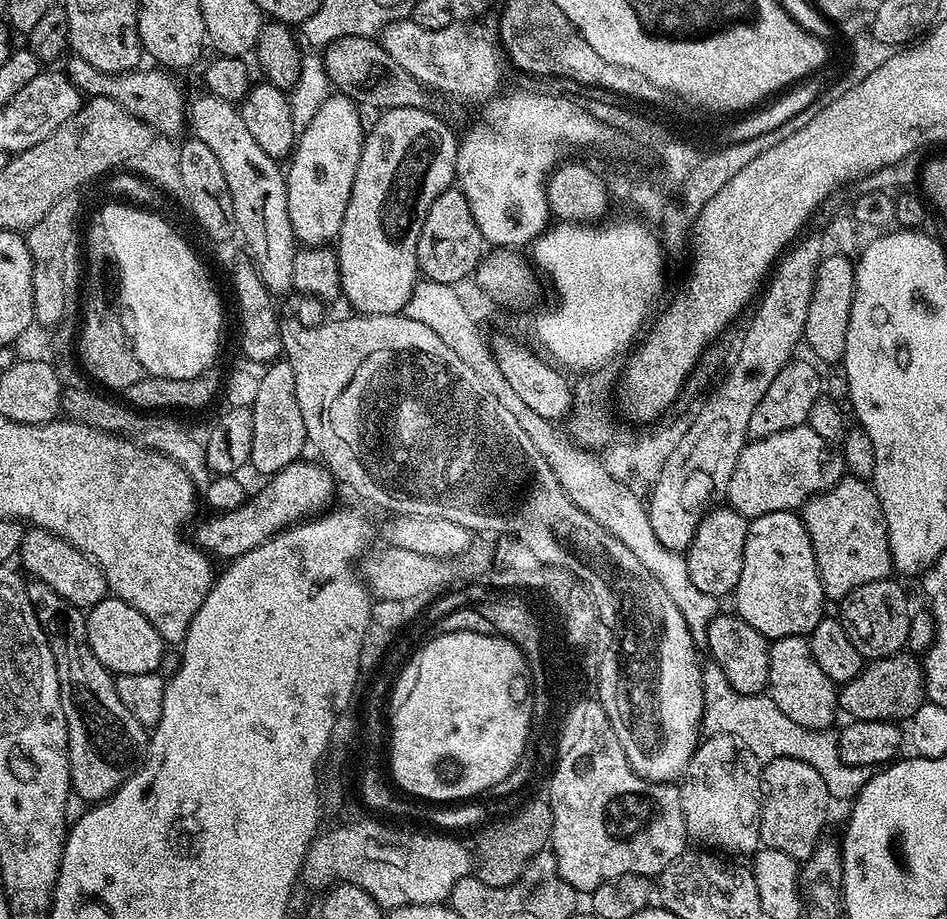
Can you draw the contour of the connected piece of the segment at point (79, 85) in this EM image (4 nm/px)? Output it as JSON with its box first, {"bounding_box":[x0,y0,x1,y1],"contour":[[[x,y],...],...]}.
{"bounding_box":[66,54,186,136],"contour":[[[72,54],[67,57],[68,68],[66,67],[67,80],[70,81],[85,97],[105,96],[114,102],[118,102],[122,106],[122,110],[126,110],[130,114],[134,114],[134,118],[138,118],[142,122],[146,122],[152,127],[153,133],[164,136],[176,136],[180,131],[186,128],[186,96],[184,100],[184,92],[180,89],[180,84],[175,80],[175,75],[169,74],[164,70],[156,70],[160,72],[139,72],[133,70],[131,72],[122,72],[113,74],[110,72],[102,72],[98,70],[98,66],[90,66],[90,62],[86,62],[86,58]]]}

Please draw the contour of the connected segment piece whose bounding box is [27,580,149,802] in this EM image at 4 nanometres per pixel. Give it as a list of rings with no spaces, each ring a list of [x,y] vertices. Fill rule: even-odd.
[[[32,580],[27,585],[30,606],[34,606],[36,617],[40,623],[44,637],[48,639],[50,650],[54,654],[54,666],[58,670],[58,686],[62,694],[62,714],[66,714],[66,730],[68,731],[68,761],[70,762],[70,778],[72,792],[85,802],[103,802],[112,793],[128,781],[143,761],[149,733],[138,723],[123,700],[118,696],[113,673],[109,672],[98,658],[94,658],[94,650],[88,645],[88,621],[81,609],[75,608],[62,594],[54,594],[50,586],[40,580]]]

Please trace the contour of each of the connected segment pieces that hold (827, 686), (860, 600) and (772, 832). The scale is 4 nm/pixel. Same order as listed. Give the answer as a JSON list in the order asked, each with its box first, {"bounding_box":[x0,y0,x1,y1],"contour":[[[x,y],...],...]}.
[{"bounding_box":[767,636,838,730],"contour":[[[787,636],[771,641],[768,645],[770,654],[770,674],[768,675],[767,695],[772,697],[774,706],[798,726],[813,730],[828,730],[833,727],[838,717],[838,686],[814,662],[807,639],[803,636]]]},{"bounding_box":[838,578,912,661],"contour":[[[896,578],[866,582],[866,586],[858,586],[854,590],[850,590],[850,594],[846,594],[846,598],[839,601],[840,613],[838,613],[838,619],[840,625],[844,627],[850,642],[854,642],[858,654],[864,657],[865,661],[881,660],[905,651],[904,643],[907,642],[908,635],[912,632],[912,612],[908,609],[908,596],[904,593],[904,588],[899,582],[901,583]]]},{"bounding_box":[760,758,830,862],"contour":[[[778,758],[763,765],[762,785],[760,840],[763,847],[790,854],[798,862],[806,861],[821,839],[820,831],[828,820],[830,797],[822,774],[818,774],[814,766],[806,766],[806,762]]]}]

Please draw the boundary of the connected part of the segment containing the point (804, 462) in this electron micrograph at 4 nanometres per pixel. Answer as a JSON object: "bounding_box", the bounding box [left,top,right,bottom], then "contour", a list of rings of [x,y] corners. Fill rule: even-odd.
{"bounding_box":[726,424,845,518],"contour":[[[800,424],[797,428],[782,430],[744,445],[731,475],[726,500],[738,514],[749,518],[800,510],[810,497],[827,492],[845,475],[843,455],[818,438],[807,424]]]}

